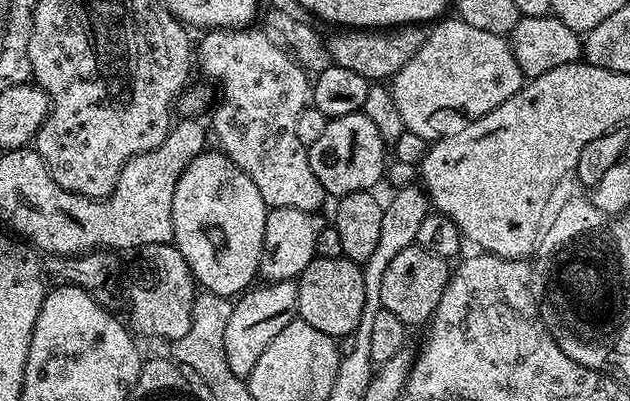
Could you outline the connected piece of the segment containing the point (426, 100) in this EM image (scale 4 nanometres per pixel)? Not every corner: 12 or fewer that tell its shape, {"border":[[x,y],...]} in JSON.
{"border":[[441,18],[390,80],[405,131],[447,139],[526,82],[505,36]]}

